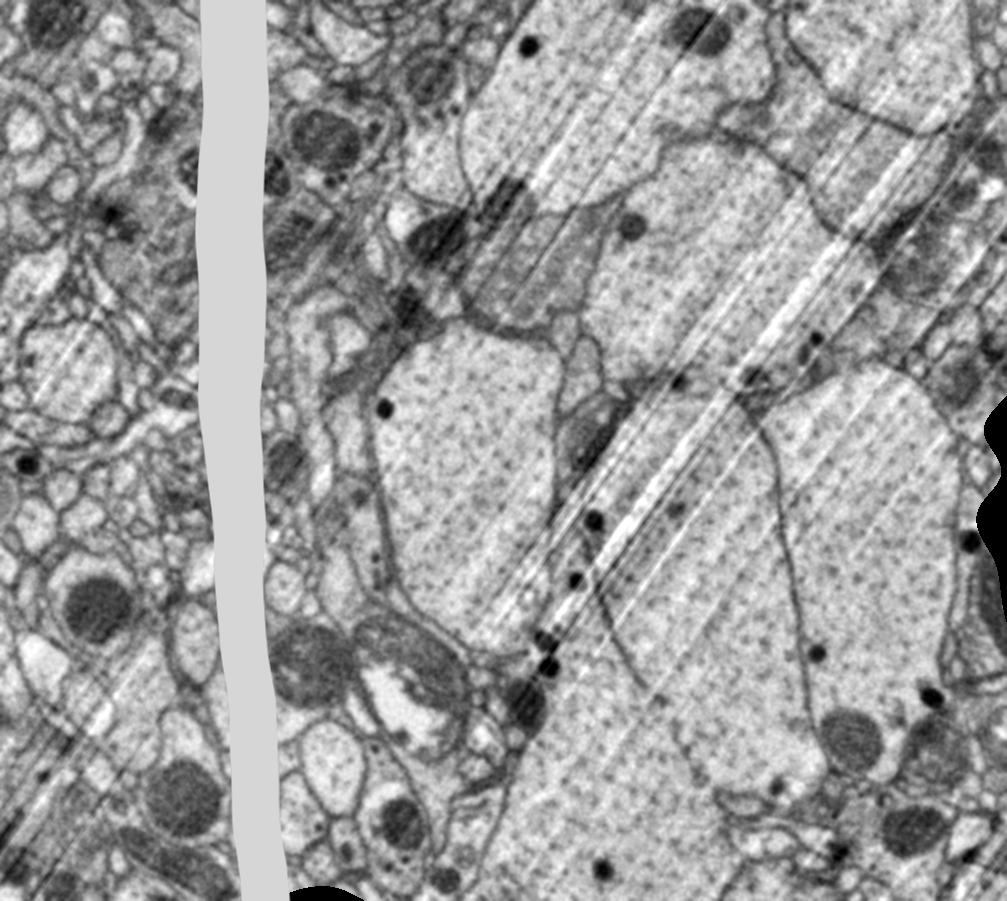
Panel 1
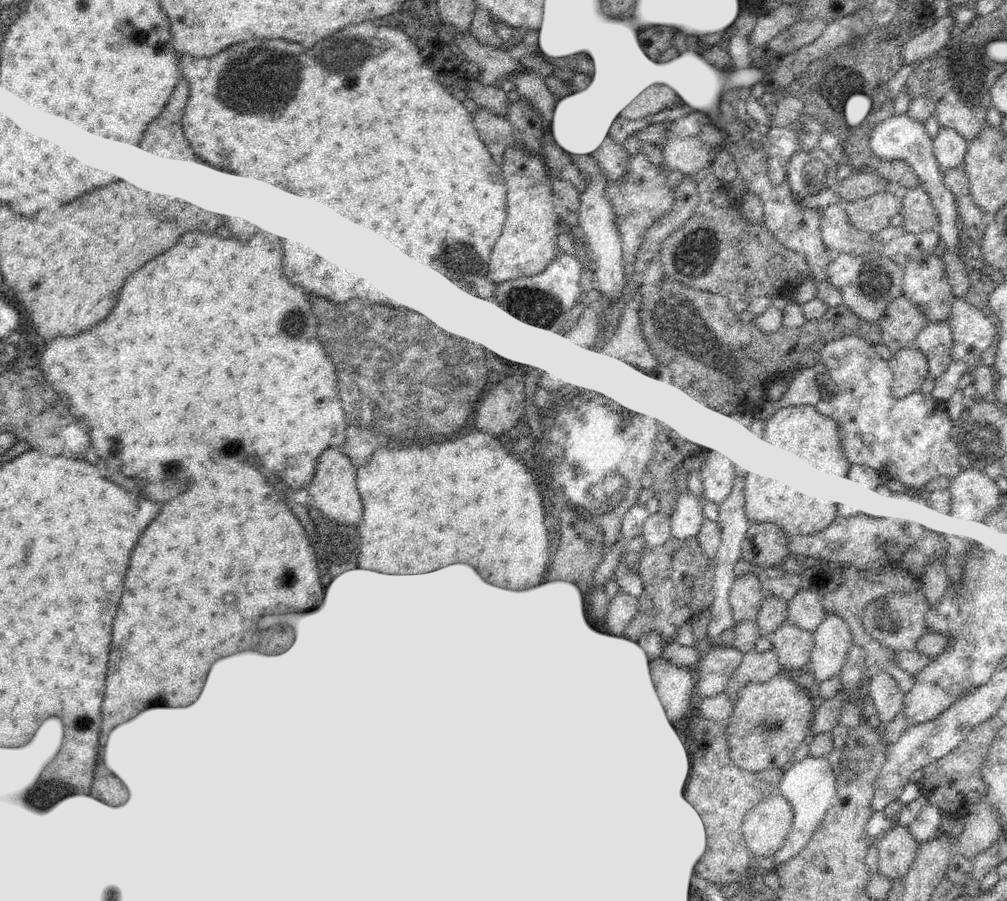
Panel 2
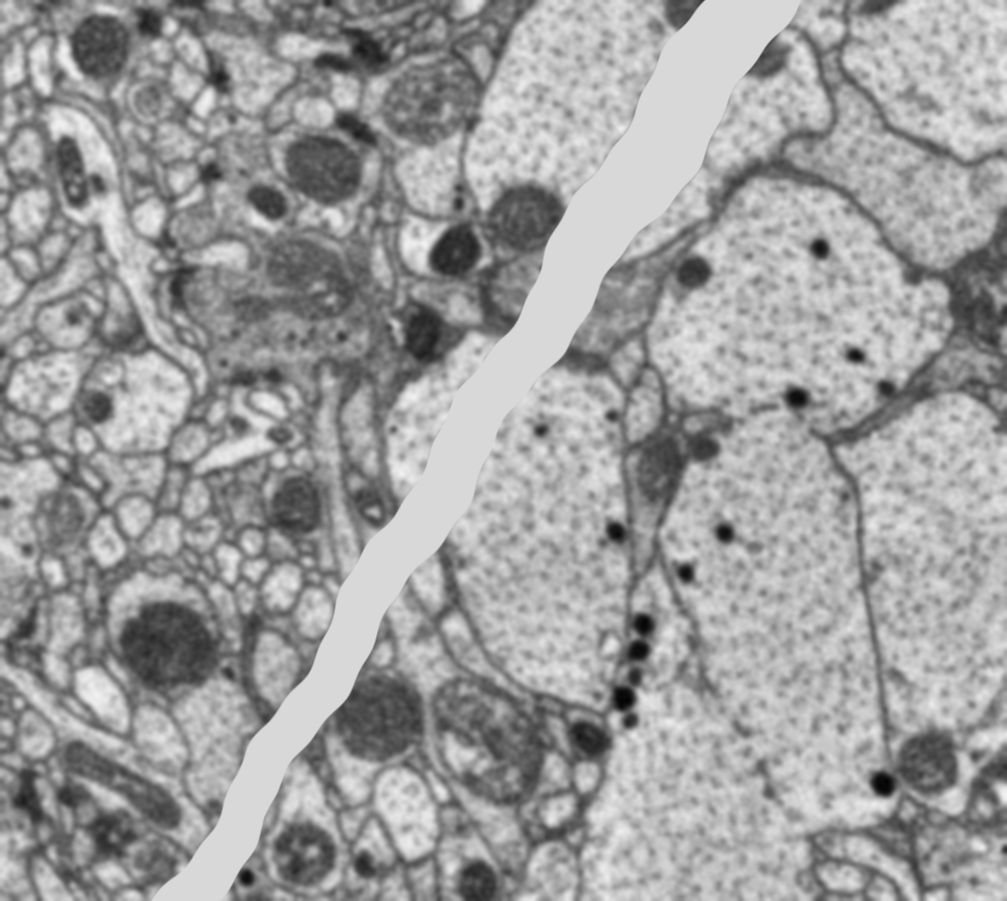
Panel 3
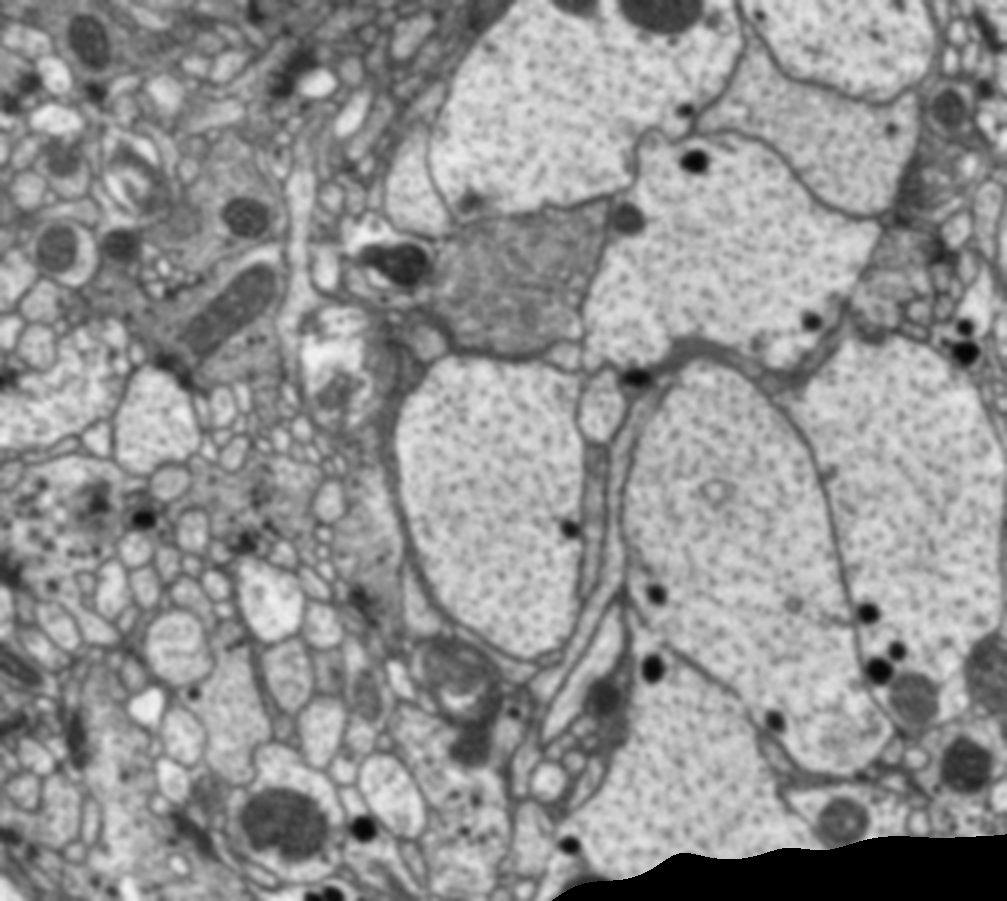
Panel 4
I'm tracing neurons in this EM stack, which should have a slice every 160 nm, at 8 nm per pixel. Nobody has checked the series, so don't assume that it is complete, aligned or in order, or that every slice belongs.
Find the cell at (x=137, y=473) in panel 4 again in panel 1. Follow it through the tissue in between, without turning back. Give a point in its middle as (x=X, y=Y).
(x=67, y=370)

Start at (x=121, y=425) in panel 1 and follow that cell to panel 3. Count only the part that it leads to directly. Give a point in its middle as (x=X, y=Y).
(x=189, y=442)

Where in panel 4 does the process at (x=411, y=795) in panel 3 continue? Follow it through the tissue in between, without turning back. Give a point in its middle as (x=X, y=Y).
(x=392, y=797)

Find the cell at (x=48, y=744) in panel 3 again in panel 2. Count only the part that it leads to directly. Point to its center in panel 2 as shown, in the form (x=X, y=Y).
(x=897, y=849)

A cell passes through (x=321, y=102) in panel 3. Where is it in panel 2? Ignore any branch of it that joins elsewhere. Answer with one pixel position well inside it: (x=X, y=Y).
(x=689, y=156)

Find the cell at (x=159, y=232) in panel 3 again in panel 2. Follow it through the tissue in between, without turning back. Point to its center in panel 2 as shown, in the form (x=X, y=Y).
(x=869, y=284)

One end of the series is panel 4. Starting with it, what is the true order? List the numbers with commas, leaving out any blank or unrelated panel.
4, 2, 1, 3

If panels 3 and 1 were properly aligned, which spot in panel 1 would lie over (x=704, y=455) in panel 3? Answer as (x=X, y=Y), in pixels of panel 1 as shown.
(x=630, y=402)

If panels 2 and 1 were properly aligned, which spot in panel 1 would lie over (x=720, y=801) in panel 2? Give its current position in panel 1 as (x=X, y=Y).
(x=136, y=681)

